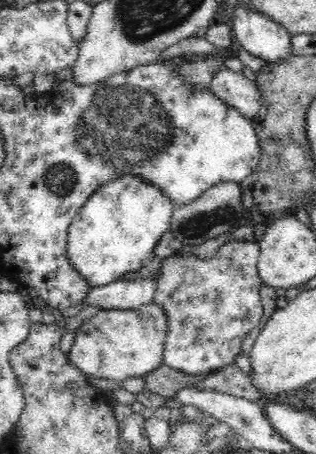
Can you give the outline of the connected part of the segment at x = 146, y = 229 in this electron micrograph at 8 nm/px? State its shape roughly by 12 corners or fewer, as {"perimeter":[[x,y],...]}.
{"perimeter":[[132,173],[99,186],[70,224],[90,288],[161,262],[175,207]]}

